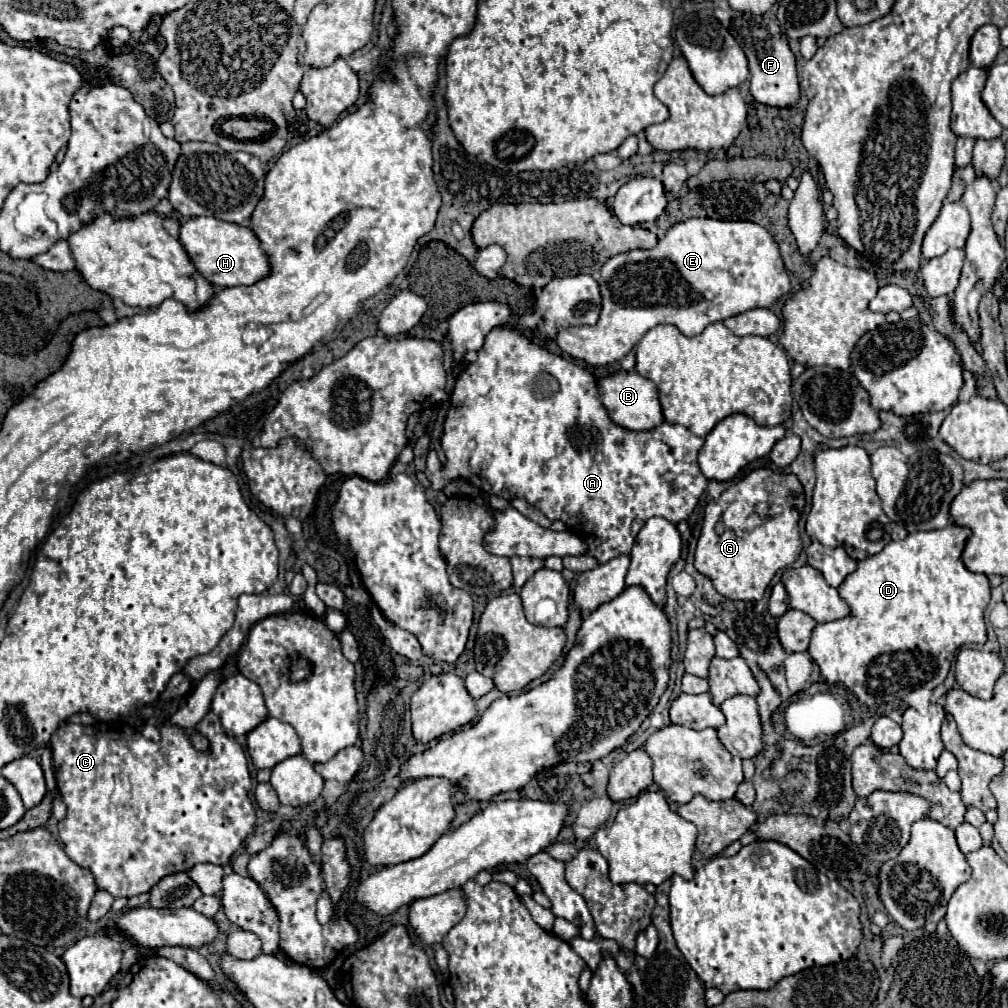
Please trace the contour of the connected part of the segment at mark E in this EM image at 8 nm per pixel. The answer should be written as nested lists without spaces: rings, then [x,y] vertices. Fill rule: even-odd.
[[[688,218],[684,222],[678,222],[674,226],[670,226],[664,234],[664,238],[658,240],[658,244],[652,248],[652,250],[628,250],[628,252],[622,252],[622,254],[616,254],[612,256],[602,268],[600,268],[600,278],[598,278],[598,286],[600,286],[600,294],[602,294],[602,310],[600,310],[600,318],[594,326],[582,326],[574,332],[574,328],[564,328],[558,332],[558,338],[556,338],[556,344],[562,352],[570,354],[572,358],[576,360],[584,360],[586,364],[590,366],[606,366],[606,364],[614,364],[618,362],[620,358],[624,358],[638,342],[640,338],[654,326],[658,324],[672,324],[676,326],[684,336],[696,336],[700,334],[708,324],[712,322],[720,322],[720,320],[726,320],[728,316],[734,316],[734,314],[740,314],[740,312],[746,312],[746,310],[752,310],[752,308],[770,308],[780,296],[784,296],[788,290],[790,290],[790,278],[788,278],[788,272],[784,268],[784,262],[780,258],[780,252],[778,252],[778,244],[774,242],[774,238],[770,236],[770,232],[756,224],[756,222],[746,222],[746,220],[714,220],[714,218]]]

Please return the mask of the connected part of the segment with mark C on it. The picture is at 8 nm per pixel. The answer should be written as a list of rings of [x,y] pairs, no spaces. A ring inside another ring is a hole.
[[[210,710],[202,722],[192,728],[192,730],[184,730],[184,728],[178,728],[178,726],[172,726],[170,722],[166,722],[162,728],[160,728],[160,742],[152,742],[152,740],[146,740],[134,726],[130,724],[124,724],[124,722],[94,722],[90,726],[84,726],[84,724],[72,724],[72,722],[66,722],[58,728],[58,732],[52,736],[52,760],[54,760],[54,772],[56,772],[56,782],[58,782],[58,790],[62,794],[62,800],[68,808],[66,812],[66,818],[58,822],[58,836],[60,840],[64,842],[64,850],[68,854],[68,858],[88,870],[92,870],[94,874],[94,880],[98,884],[98,888],[102,890],[108,890],[114,898],[118,896],[136,896],[136,894],[142,894],[142,892],[148,892],[158,880],[162,880],[164,876],[168,874],[176,874],[176,872],[188,872],[192,866],[200,864],[200,862],[210,862],[210,864],[218,864],[218,866],[228,866],[230,864],[230,858],[234,854],[234,850],[244,842],[244,838],[248,834],[254,832],[254,806],[248,798],[248,790],[252,786],[250,782],[250,772],[248,772],[248,760],[244,756],[244,750],[242,746],[238,744],[236,738],[232,736],[226,736],[222,732],[222,726],[220,726],[220,720],[218,716]],[[192,732],[200,732],[204,734],[208,740],[210,740],[210,746],[212,750],[208,754],[204,752],[196,752],[196,748],[192,748],[188,736]]]

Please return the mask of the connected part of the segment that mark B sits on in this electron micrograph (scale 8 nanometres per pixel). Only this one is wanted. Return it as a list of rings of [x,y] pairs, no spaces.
[[[626,370],[612,372],[598,380],[598,390],[610,420],[622,428],[652,430],[664,422],[660,400],[658,400],[658,388],[648,378],[640,376],[638,372],[626,372]]]

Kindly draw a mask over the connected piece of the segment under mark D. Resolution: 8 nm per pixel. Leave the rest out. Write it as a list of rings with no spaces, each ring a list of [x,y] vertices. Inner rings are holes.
[[[950,524],[942,530],[914,532],[904,540],[890,542],[882,552],[860,560],[858,568],[838,586],[840,598],[850,606],[846,618],[818,624],[808,646],[810,658],[818,664],[828,684],[842,684],[864,706],[874,708],[906,696],[916,688],[936,688],[944,682],[954,654],[964,644],[984,644],[984,608],[990,602],[990,582],[984,574],[974,574],[960,562],[970,532]]]

